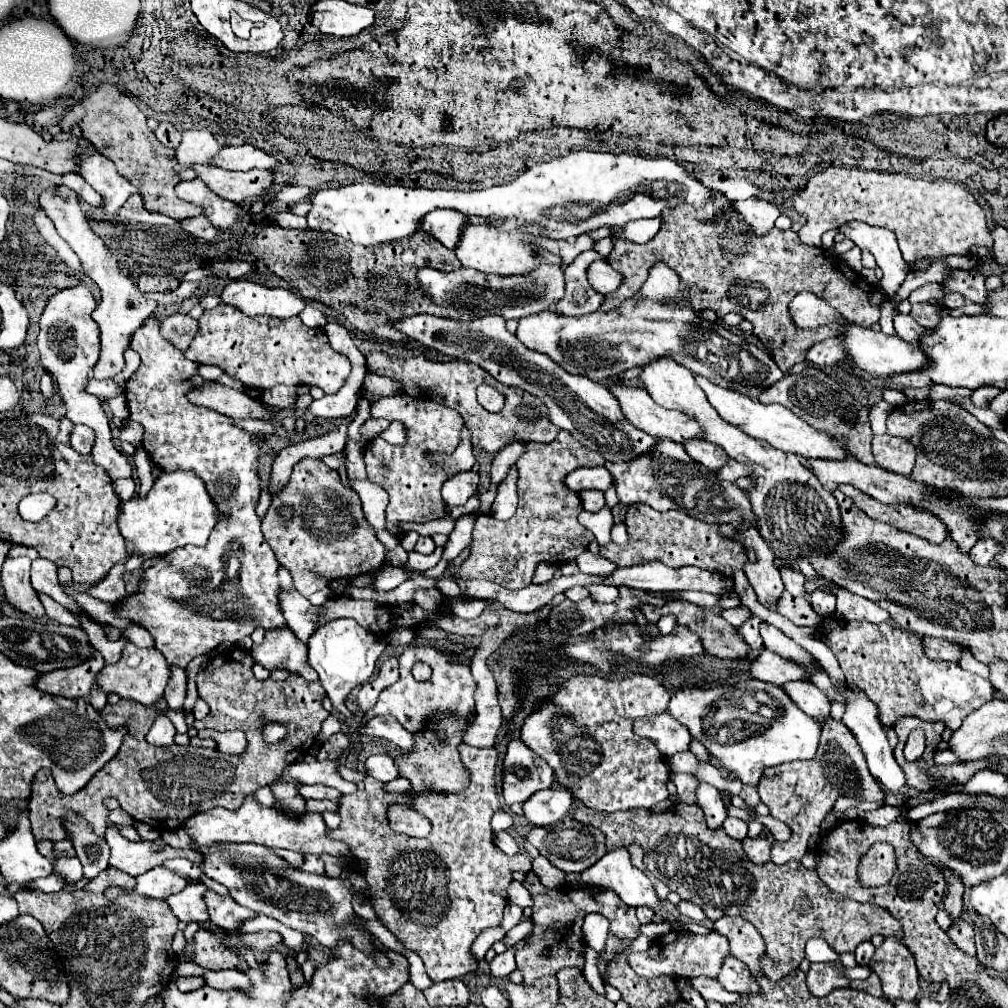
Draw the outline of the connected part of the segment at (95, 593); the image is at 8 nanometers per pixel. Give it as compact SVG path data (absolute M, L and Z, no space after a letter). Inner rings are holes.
M118 561L100 583L96 583L94 587L88 589L88 593L92 597L100 599L100 601L108 601L108 603L114 603L114 605L120 603L120 601L124 601L128 597L124 573L126 573L124 561Z

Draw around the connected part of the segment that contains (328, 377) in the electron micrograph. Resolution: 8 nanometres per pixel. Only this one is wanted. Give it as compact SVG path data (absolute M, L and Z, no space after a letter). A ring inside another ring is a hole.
M220 303L198 319L198 333L184 353L194 363L216 365L248 389L266 391L276 385L318 385L324 393L338 393L350 375L350 361L330 347L324 329L306 327L300 317L246 317L238 309Z

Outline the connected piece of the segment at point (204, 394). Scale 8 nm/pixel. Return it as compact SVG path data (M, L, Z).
M206 383L202 387L194 387L190 389L190 393L186 393L186 397L200 407L206 409L214 409L226 417L232 419L270 419L272 413L266 411L266 407L258 401L252 399L248 393L230 389L226 385L220 383Z

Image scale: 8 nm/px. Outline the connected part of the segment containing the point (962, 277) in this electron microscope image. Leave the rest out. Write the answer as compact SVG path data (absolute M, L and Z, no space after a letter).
M976 269L972 271L952 271L952 277L944 283L944 291L958 291L966 299L984 305L988 301L986 293L985 277Z

